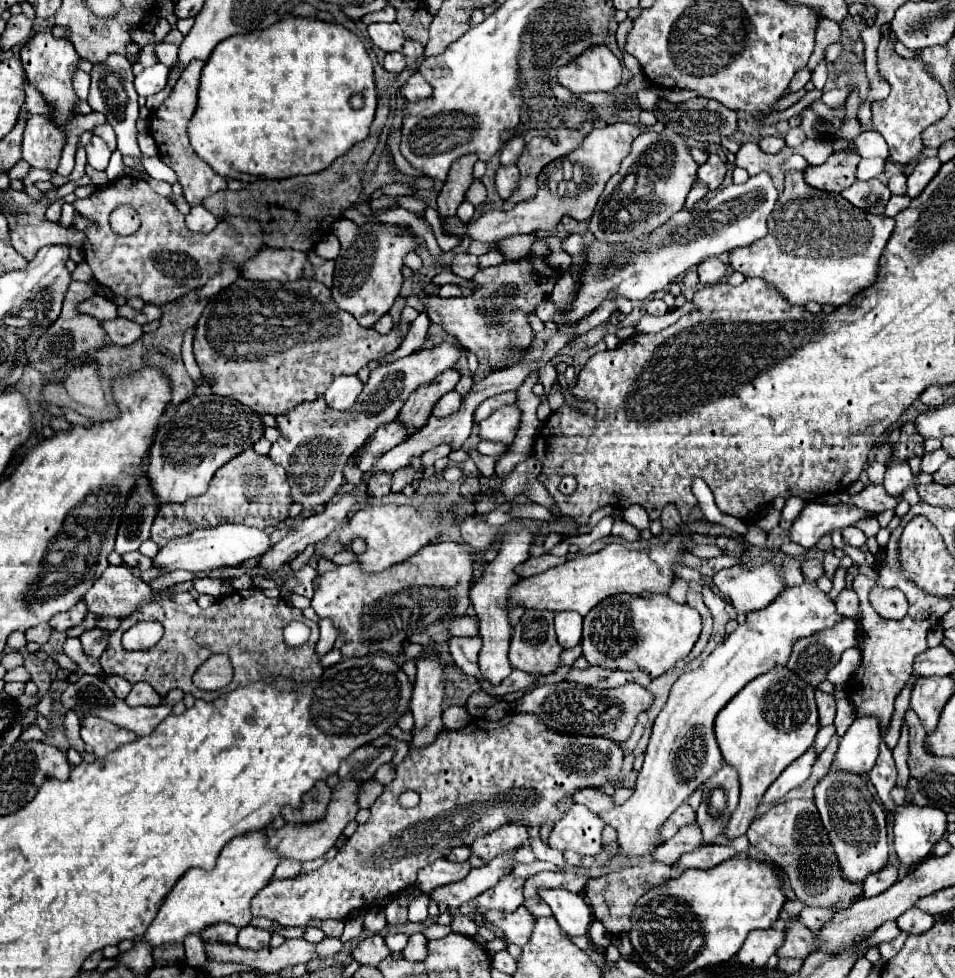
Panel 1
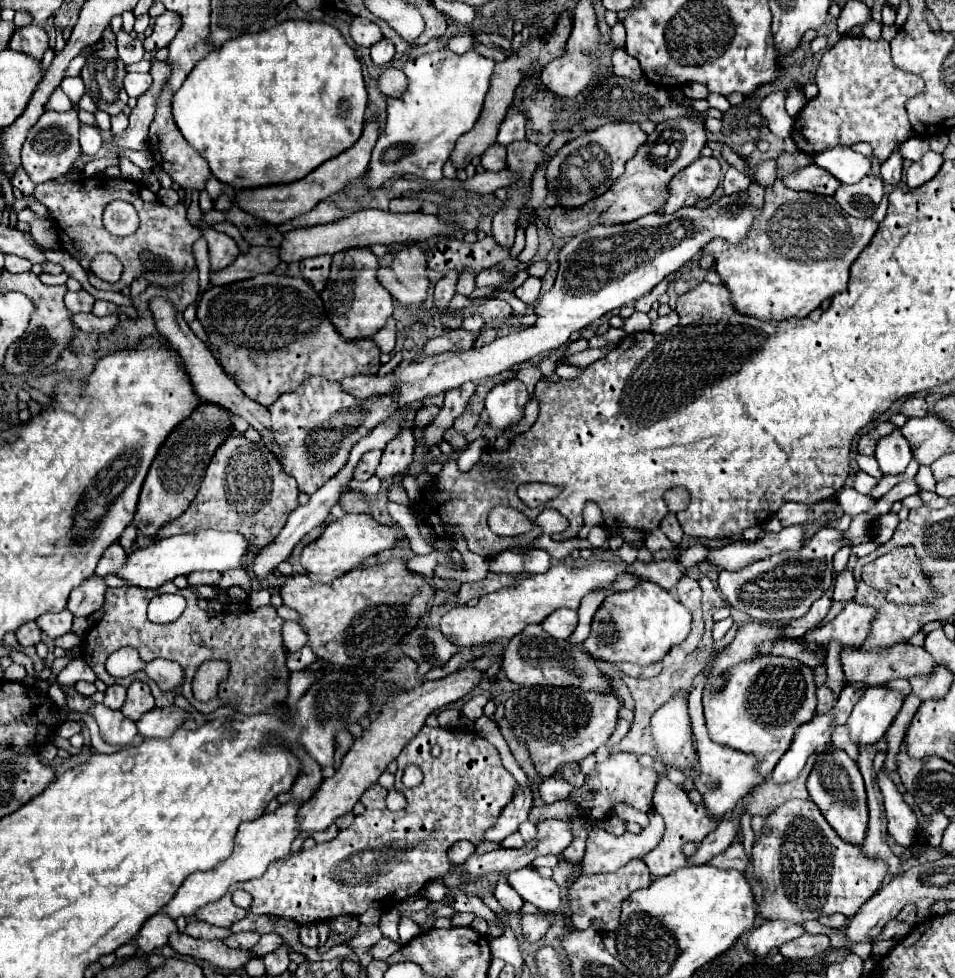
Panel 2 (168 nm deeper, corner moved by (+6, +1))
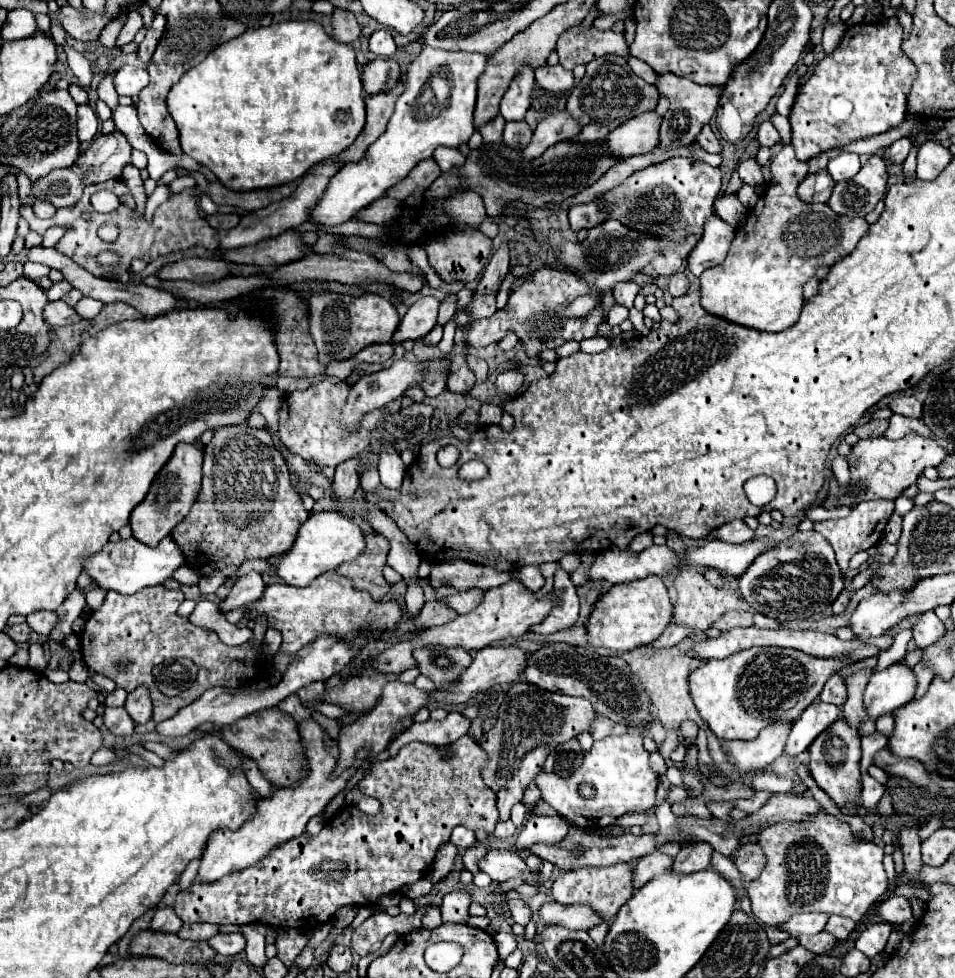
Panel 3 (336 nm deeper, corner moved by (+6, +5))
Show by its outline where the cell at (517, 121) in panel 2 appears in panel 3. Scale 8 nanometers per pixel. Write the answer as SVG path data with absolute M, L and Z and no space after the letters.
M520 69L520 73L512 79L512 85L504 93L500 101L500 115L506 121L522 121L528 107L530 107L530 95L534 89L534 69Z

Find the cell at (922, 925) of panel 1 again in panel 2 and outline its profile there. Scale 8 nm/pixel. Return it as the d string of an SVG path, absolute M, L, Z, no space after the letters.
M892 919L888 921L888 925L882 929L882 933L878 935L878 939L896 939L896 937L906 937L912 931L914 925L900 921L900 919Z

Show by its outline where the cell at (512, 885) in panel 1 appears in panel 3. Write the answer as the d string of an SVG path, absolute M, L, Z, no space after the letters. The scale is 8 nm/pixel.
M512 899L512 901L508 901L508 905L510 905L512 917L514 917L516 923L526 925L526 923L530 921L530 917L532 917L532 909L530 909L528 903L524 903L522 899Z

